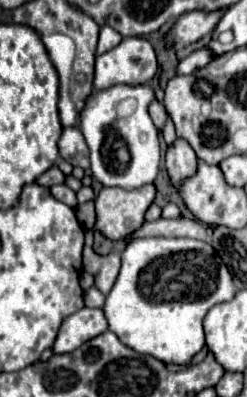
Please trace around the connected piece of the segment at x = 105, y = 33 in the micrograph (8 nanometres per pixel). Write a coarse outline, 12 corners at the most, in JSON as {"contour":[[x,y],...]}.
{"contour":[[102,26],[98,54],[118,46],[122,36],[114,28]]}

